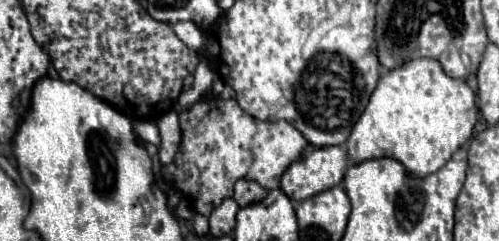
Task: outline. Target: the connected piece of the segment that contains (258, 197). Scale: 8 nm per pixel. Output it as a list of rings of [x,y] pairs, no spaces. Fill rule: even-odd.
[[[240,179],[240,181],[236,183],[236,189],[234,189],[234,199],[236,199],[236,203],[238,203],[240,207],[248,207],[248,205],[252,205],[252,203],[258,203],[258,201],[262,201],[266,195],[268,195],[268,191],[266,191],[264,187],[260,187],[260,185],[254,183],[254,181],[244,181],[244,179]]]

